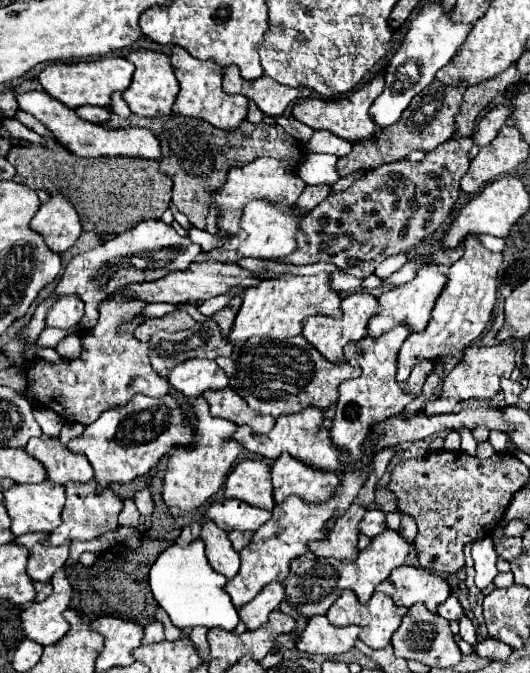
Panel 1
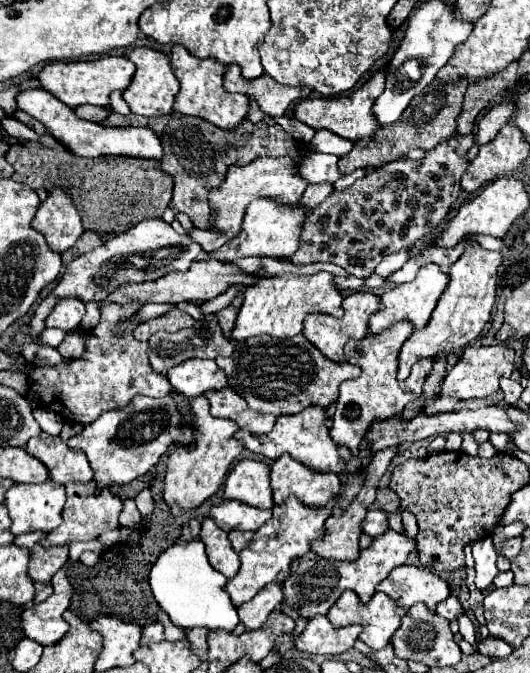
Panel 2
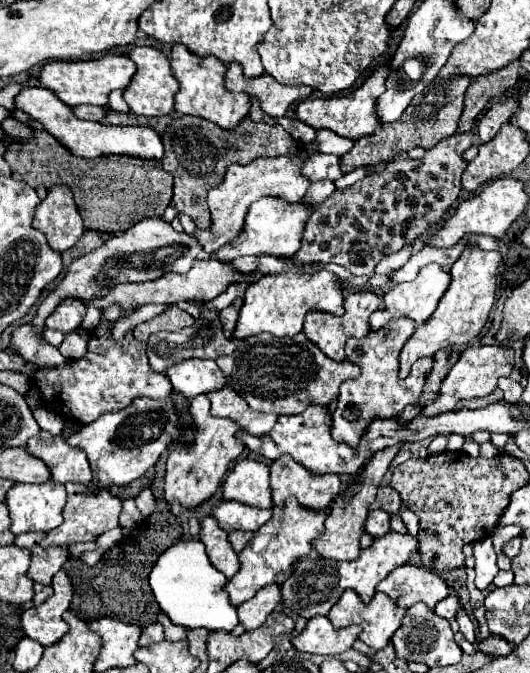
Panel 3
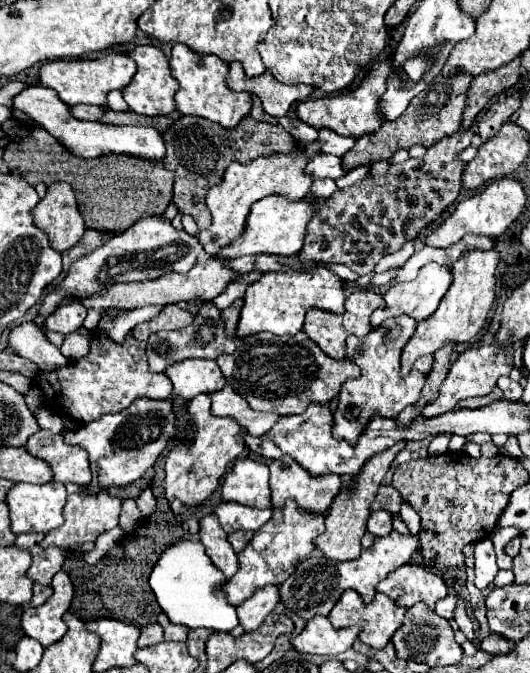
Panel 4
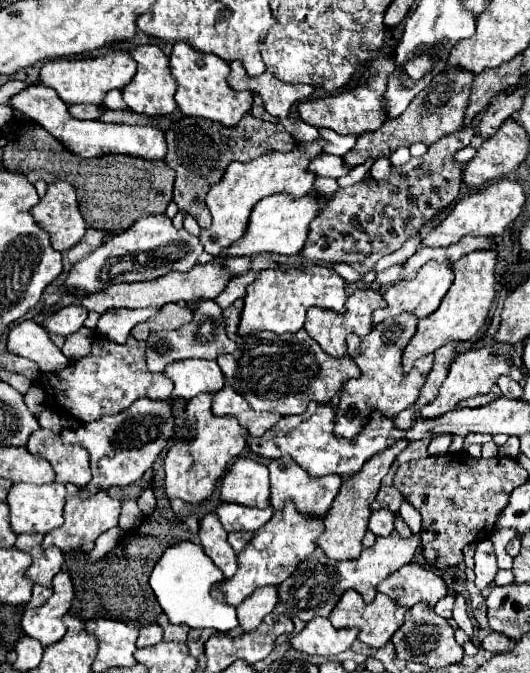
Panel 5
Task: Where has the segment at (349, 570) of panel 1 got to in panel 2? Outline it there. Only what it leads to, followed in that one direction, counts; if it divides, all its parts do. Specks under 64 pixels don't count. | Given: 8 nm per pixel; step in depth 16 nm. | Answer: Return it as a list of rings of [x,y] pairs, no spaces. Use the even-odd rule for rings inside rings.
[[[388,530],[382,536],[376,536],[372,544],[360,552],[360,558],[354,562],[338,562],[338,560],[326,560],[326,558],[314,558],[314,560],[302,560],[294,574],[282,584],[284,592],[284,604],[290,606],[294,612],[298,612],[304,618],[312,618],[316,614],[326,614],[334,602],[340,598],[344,590],[354,590],[360,600],[366,604],[374,592],[376,586],[396,568],[402,566],[408,558],[408,554],[416,550],[416,540],[408,538],[404,534]]]

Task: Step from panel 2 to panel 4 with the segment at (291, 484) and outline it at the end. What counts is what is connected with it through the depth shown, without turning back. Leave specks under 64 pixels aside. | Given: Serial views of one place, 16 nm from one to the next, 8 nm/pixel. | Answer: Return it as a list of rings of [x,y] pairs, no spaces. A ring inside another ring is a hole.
[[[282,456],[280,460],[272,460],[270,464],[270,490],[272,490],[272,508],[284,508],[284,502],[292,498],[302,512],[326,514],[330,510],[332,500],[340,492],[342,478],[338,474],[326,474],[312,478],[300,464],[296,464],[290,456]]]

